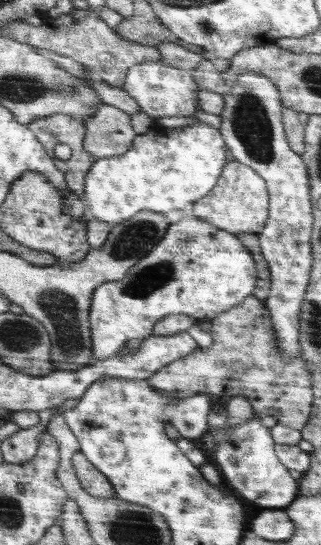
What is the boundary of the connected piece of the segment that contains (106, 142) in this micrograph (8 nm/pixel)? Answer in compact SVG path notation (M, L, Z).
M102 103L94 114L83 120L86 153L96 159L106 159L120 157L129 151L137 137L130 126L128 113L114 105Z

